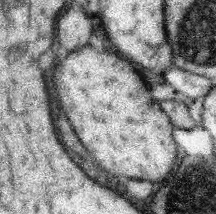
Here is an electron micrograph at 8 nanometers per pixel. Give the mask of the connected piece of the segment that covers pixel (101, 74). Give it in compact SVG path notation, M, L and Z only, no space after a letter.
M84 46L70 52L68 58L56 66L54 90L72 128L94 160L110 172L160 182L170 174L176 160L178 148L172 140L174 126L160 110L160 104L152 100L146 82L132 64L116 54Z

